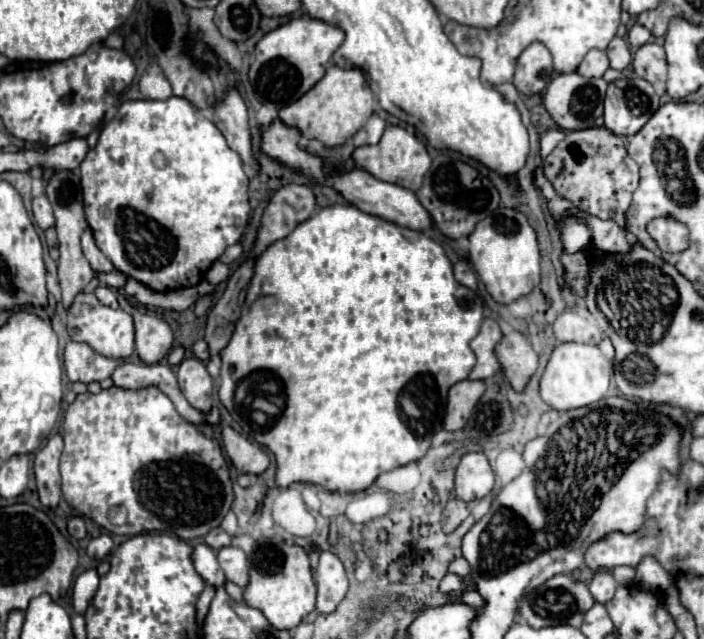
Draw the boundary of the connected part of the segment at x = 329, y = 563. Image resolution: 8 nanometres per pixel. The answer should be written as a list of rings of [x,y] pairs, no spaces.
[[[322,552],[320,562],[316,568],[316,586],[318,586],[318,600],[314,614],[328,614],[336,610],[340,600],[346,596],[348,578],[342,560],[334,552]]]

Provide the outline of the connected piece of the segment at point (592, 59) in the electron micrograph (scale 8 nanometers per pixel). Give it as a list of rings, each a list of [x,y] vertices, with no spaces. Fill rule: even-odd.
[[[590,50],[584,56],[584,62],[578,66],[578,74],[584,74],[586,78],[596,78],[596,76],[604,76],[604,72],[610,68],[608,56],[604,50]]]

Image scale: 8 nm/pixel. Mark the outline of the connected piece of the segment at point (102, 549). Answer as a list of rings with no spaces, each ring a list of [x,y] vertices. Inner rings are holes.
[[[100,534],[96,538],[90,540],[88,548],[86,548],[86,554],[90,558],[96,558],[96,560],[104,560],[112,550],[112,538],[108,534]]]

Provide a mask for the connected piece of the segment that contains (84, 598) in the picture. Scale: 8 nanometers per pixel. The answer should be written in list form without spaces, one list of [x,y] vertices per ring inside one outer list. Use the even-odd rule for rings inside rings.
[[[88,568],[88,570],[84,570],[76,578],[76,582],[74,582],[74,594],[72,594],[72,604],[74,604],[76,612],[84,614],[88,602],[92,600],[92,594],[96,592],[98,580],[100,580],[100,576],[98,576],[96,568]]]

